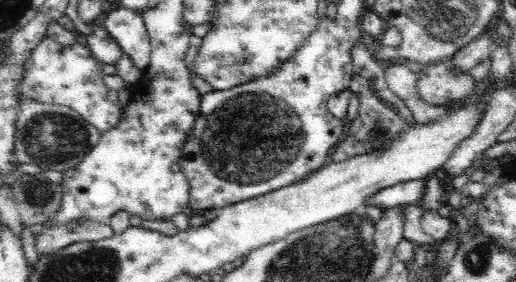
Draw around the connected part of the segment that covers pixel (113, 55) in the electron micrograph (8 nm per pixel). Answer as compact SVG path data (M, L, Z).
M96 24L91 27L91 32L81 35L80 38L91 51L91 54L99 63L114 65L120 57L122 48L118 42L108 33L105 25Z

